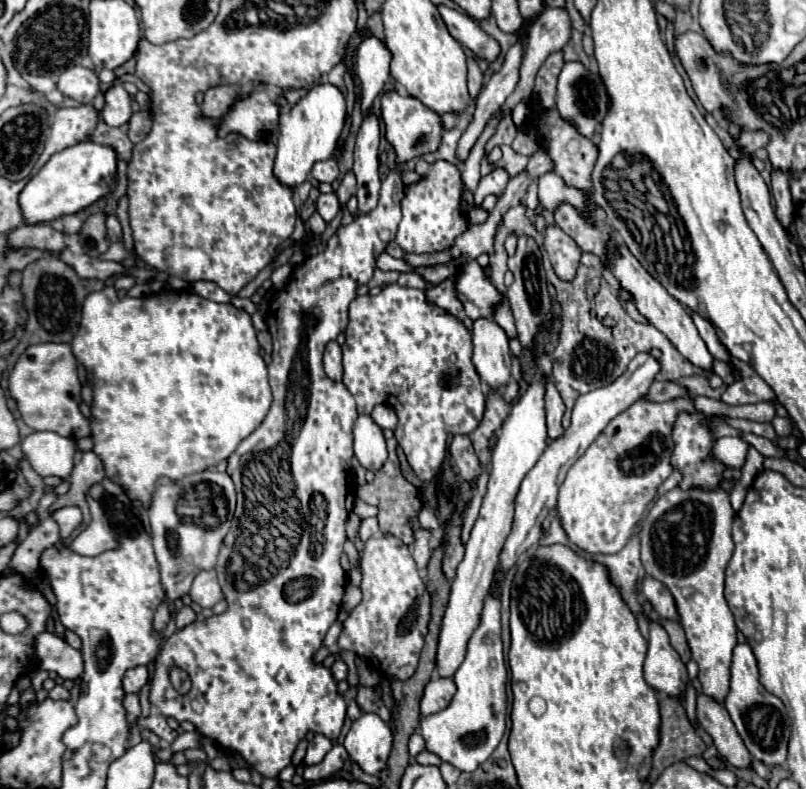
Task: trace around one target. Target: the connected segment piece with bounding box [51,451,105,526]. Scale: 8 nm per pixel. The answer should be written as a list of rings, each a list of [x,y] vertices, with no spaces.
[[[85,451],[81,457],[81,463],[75,465],[75,469],[69,477],[71,491],[57,497],[51,511],[57,507],[63,507],[63,505],[79,505],[83,513],[83,525],[88,526],[92,518],[89,509],[87,509],[87,503],[85,503],[85,493],[93,483],[101,483],[103,477],[105,477],[105,467],[101,465],[101,459],[97,457],[97,453]]]

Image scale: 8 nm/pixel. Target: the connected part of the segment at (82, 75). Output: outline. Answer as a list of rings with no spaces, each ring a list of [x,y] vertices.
[[[77,65],[61,73],[57,89],[77,103],[91,103],[93,97],[99,93],[99,79],[91,69]]]

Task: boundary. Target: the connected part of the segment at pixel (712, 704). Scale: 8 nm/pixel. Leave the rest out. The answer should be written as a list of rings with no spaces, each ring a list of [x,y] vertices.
[[[699,693],[697,695],[697,719],[701,727],[713,737],[719,753],[735,767],[749,767],[751,755],[745,749],[737,729],[733,729],[733,721],[729,721],[729,713],[725,707],[713,697]]]

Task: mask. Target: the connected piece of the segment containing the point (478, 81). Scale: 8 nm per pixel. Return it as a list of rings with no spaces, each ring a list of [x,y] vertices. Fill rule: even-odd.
[[[469,59],[467,67],[469,67],[469,95],[471,95],[471,99],[475,99],[483,87],[483,75],[481,75],[475,59]]]

